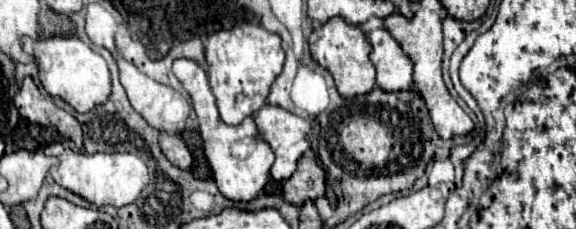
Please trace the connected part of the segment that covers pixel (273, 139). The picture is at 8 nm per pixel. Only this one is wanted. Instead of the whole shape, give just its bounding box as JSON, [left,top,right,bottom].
[255,104,309,180]

